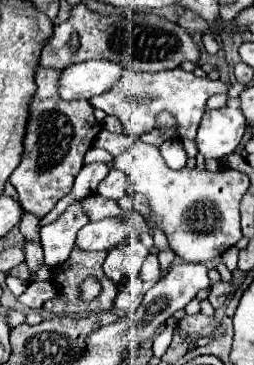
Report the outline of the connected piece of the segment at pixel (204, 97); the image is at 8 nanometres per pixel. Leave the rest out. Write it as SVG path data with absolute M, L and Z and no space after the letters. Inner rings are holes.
M181 68L165 70L157 74L127 70L121 82L117 84L117 88L111 88L101 96L93 96L89 102L95 108L101 108L105 114L117 116L125 128L125 134L131 138L137 139L141 134L151 132L155 128L157 116L161 112L169 112L175 116L177 122L177 138L195 140L199 120L205 112L205 102L215 94L227 94L227 90L229 88L221 80L213 82L207 76L193 76L193 72L185 72ZM119 90L125 90L125 100L119 100Z

